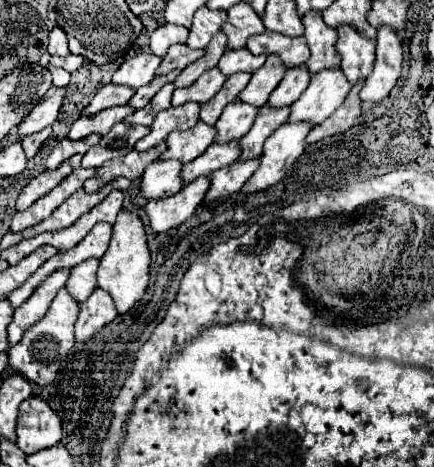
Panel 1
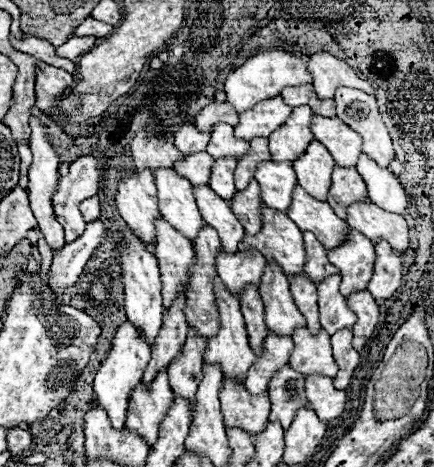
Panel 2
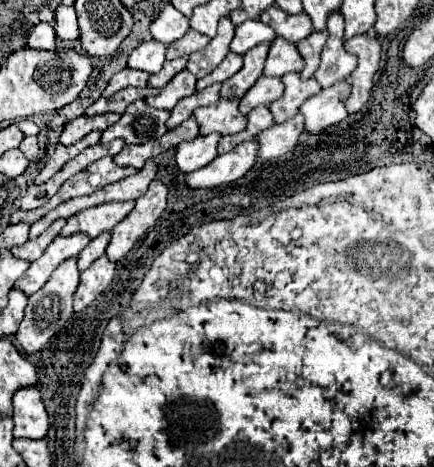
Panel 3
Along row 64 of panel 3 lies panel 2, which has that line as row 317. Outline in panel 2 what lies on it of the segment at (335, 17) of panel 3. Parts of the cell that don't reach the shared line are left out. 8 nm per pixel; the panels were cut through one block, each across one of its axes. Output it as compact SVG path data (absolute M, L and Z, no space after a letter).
M340 274L328 276L328 280L316 284L320 324L328 334L334 334L340 328L352 328L356 322L356 314L348 308L346 298L340 294L338 286L340 286Z

